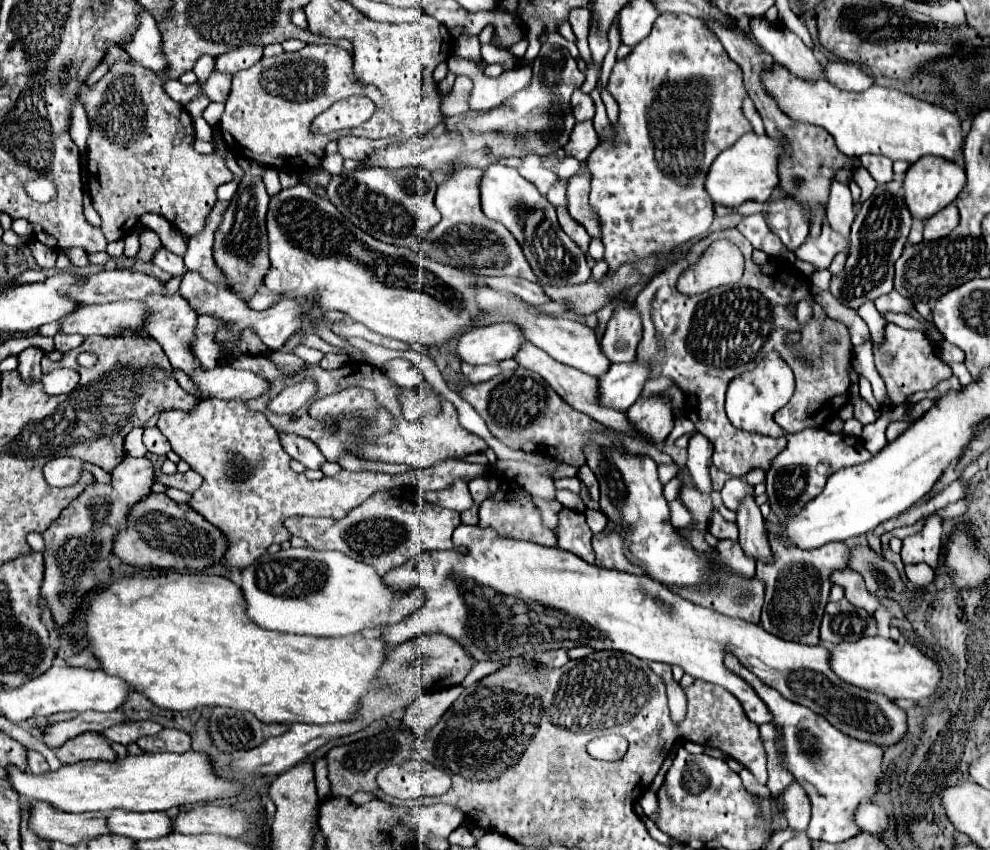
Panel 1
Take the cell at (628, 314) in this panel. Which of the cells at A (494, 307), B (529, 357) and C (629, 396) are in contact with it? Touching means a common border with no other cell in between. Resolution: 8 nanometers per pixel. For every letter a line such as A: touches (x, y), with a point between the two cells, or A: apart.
A: touches (603, 353)
B: apart
C: touches (622, 362)

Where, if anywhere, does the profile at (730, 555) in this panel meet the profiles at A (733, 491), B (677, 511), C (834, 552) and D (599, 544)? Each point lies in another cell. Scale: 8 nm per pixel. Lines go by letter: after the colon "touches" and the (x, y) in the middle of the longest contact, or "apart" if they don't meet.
A: apart
B: touches (670, 520)
C: touches (754, 569)
D: touches (624, 547)

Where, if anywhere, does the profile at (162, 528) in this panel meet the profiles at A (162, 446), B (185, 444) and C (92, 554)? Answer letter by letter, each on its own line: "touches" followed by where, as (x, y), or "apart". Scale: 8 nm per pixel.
A: apart
B: touches (213, 526)
C: touches (126, 521)

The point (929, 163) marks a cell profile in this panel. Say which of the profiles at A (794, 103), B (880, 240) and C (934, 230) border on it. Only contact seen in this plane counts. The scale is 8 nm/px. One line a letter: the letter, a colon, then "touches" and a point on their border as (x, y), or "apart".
A: touches (931, 155)
B: touches (904, 200)
C: touches (939, 210)

